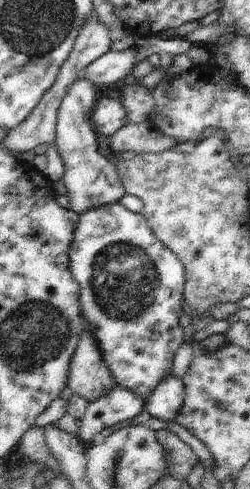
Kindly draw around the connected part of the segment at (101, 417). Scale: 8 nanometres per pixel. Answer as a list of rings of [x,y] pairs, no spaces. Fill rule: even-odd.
[[[114,386],[108,394],[86,406],[76,436],[82,442],[86,442],[104,428],[110,428],[112,424],[118,426],[122,424],[122,420],[134,418],[136,414],[142,412],[142,406],[144,406],[144,398],[140,398],[136,392],[126,390],[122,386]]]

